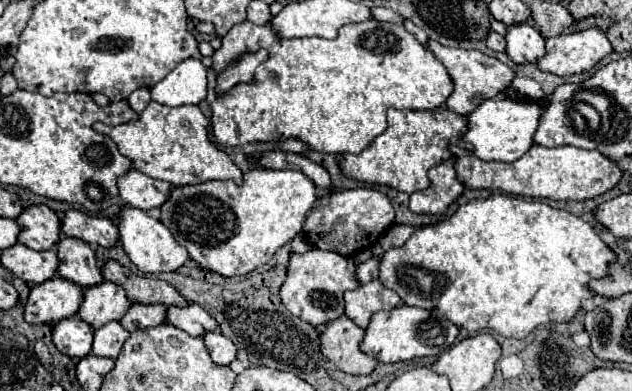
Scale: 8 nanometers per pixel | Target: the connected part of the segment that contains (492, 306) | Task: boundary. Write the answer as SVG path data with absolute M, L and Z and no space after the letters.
M493 194L487 200L471 200L469 204L461 206L451 218L447 218L443 222L437 222L433 226L425 226L425 228L415 230L411 234L411 238L401 248L387 250L383 254L383 258L381 258L381 264L379 264L379 280L383 282L383 286L395 290L405 304L431 310L437 318L447 318L455 326L465 328L469 332L479 332L479 330L487 330L489 328L489 330L495 330L497 334L505 336L505 338L525 338L531 330L535 330L541 324L571 322L575 318L575 314L581 310L581 302L585 298L597 296L595 292L589 290L587 284L591 280L597 280L597 278L607 278L611 262L615 262L615 252L599 238L599 232L591 224L581 220L579 216L575 216L575 214L571 214L567 210L551 208L549 204L543 204L543 202L519 200L519 198L511 198L511 196L505 196L505 194Z

